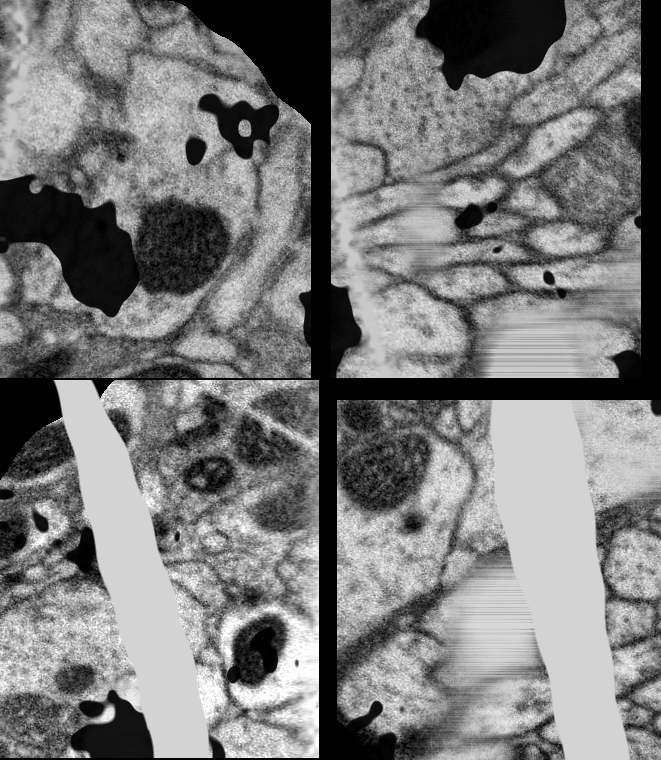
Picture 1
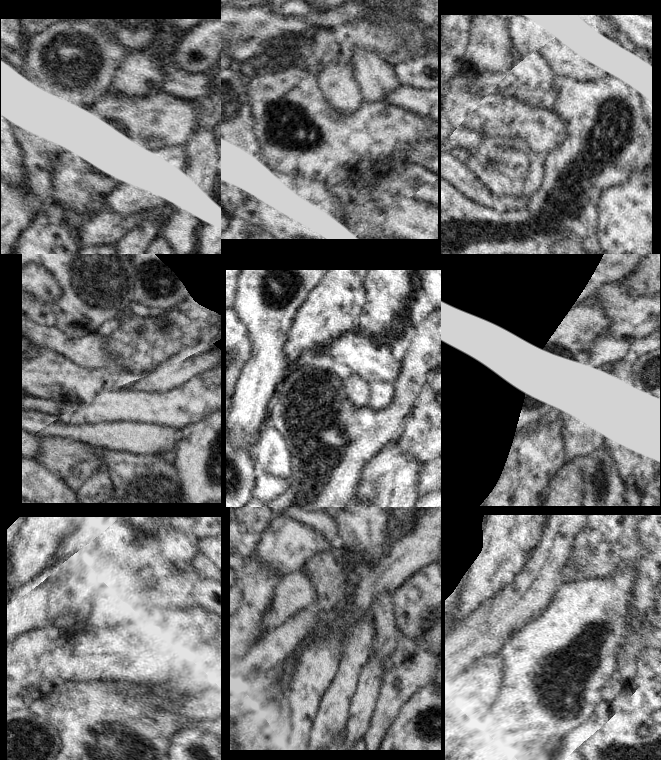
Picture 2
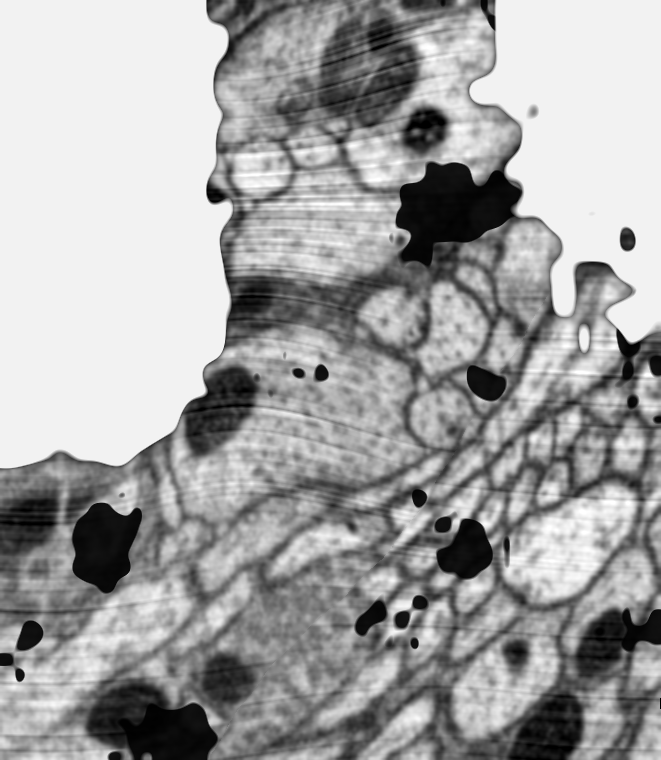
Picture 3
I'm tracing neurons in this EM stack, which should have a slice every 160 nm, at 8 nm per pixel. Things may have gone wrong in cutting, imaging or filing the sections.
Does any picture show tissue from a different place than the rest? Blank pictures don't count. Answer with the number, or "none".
2

